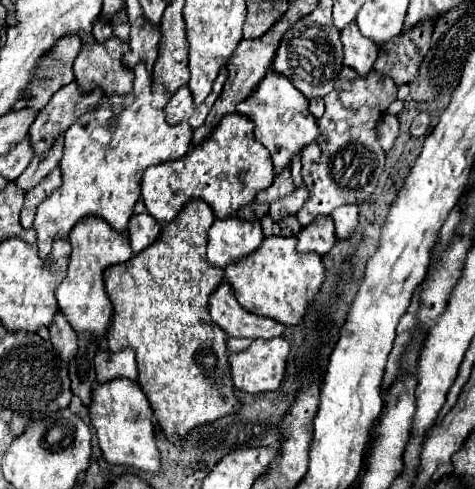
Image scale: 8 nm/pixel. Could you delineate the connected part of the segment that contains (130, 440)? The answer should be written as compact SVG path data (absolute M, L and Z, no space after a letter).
M124 378L112 382L108 380L108 384L98 384L92 394L94 396L88 406L90 422L96 428L104 458L112 464L128 464L144 472L158 472L160 454L154 440L152 408L138 382L124 380Z

